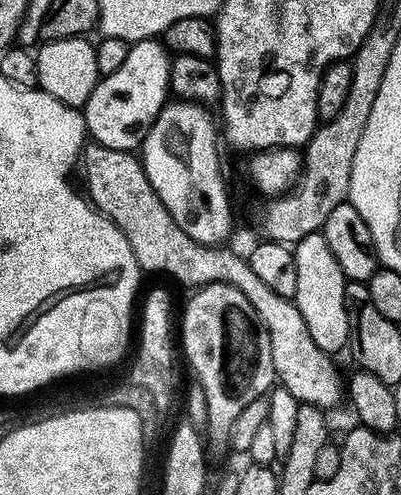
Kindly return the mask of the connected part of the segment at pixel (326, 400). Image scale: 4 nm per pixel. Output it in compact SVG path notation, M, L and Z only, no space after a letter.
M91 141L81 152L81 171L82 167L83 179L87 182L86 198L96 211L114 221L117 229L125 233L133 249L133 257L137 257L144 272L156 271L159 275L168 275L190 289L224 283L245 293L245 301L253 305L265 325L265 333L269 333L269 353L273 353L276 380L289 389L289 393L293 393L300 403L324 409L338 405L339 398L342 400L345 395L345 383L342 378L339 380L336 360L317 349L313 337L309 337L309 329L305 329L305 317L301 317L295 302L281 297L281 293L273 293L273 289L269 289L269 285L264 285L261 277L253 273L250 262L244 256L242 259L237 252L230 251L230 246L207 247L189 237L177 221L173 221L153 185L149 185L149 177L135 151L109 149Z

